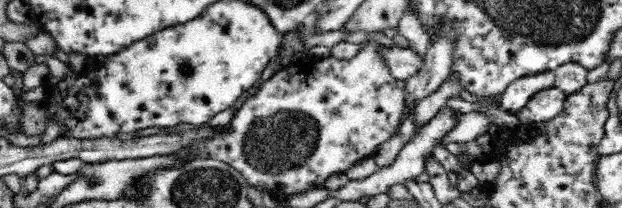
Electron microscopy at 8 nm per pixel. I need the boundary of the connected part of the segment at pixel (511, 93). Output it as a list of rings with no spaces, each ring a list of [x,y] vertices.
[[[542,71],[538,74],[526,75],[511,82],[501,94],[501,108],[516,114],[527,105],[527,102],[541,90],[555,86],[555,72]]]

